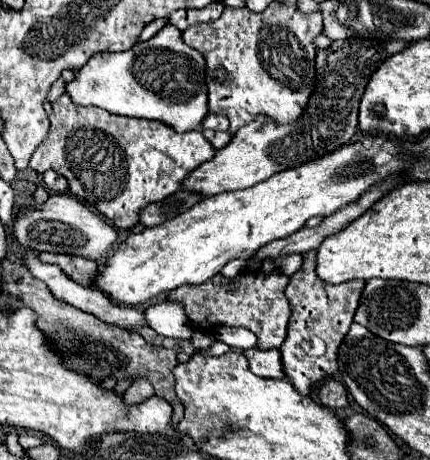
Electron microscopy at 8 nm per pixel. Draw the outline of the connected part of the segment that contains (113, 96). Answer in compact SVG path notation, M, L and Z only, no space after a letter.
M173 24L163 26L151 40L135 44L127 52L97 52L75 74L75 80L67 84L67 94L79 106L99 106L107 112L121 116L135 116L147 120L159 120L171 124L177 132L189 132L197 128L207 116L207 84L205 84L205 56L191 46L185 46L181 30Z

